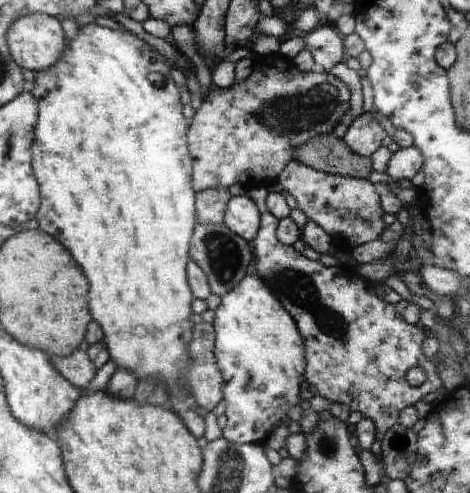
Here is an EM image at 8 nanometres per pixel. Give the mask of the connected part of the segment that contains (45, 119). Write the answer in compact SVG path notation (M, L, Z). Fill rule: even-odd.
M87 25L80 28L80 32L73 40L66 40L66 48L60 51L60 60L48 70L36 74L35 81L28 84L30 94L37 100L38 116L35 124L32 151L32 168L35 179L40 187L40 208L37 212L39 229L46 234L53 234L53 238L61 238L65 248L85 266L85 274L89 274L89 306L91 316L105 332L105 344L110 360L117 368L131 370L137 378L143 376L161 376L167 382L167 389L173 404L169 404L185 422L193 437L199 438L205 434L205 422L196 412L196 401L190 392L182 385L182 379L188 374L190 355L189 344L192 342L192 332L196 324L191 322L191 302L193 294L187 284L185 266L189 262L189 242L193 236L193 228L198 224L195 218L195 192L191 188L192 157L188 152L186 140L188 125L182 114L182 103L178 87L170 75L169 62L152 49L147 42L143 42L131 33L121 33L101 25Z

